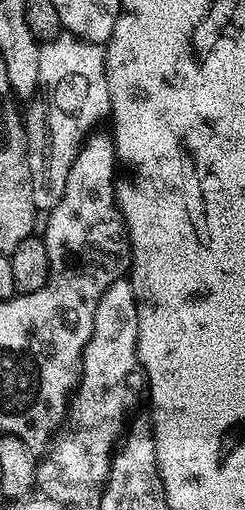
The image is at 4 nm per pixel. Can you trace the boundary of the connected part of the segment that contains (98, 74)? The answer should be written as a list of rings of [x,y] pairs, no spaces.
[[[65,32],[50,42],[41,43],[40,76],[33,99],[34,107],[26,118],[26,163],[32,180],[35,211],[48,212],[60,204],[68,172],[84,139],[102,117],[111,113],[110,89],[106,79],[106,51],[99,43],[85,42]]]

